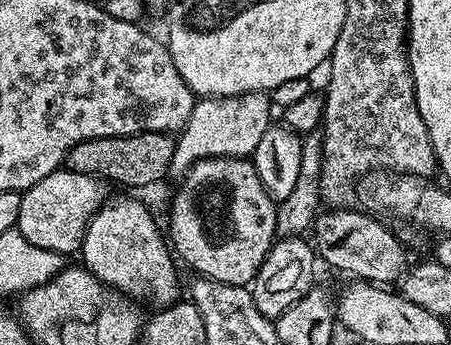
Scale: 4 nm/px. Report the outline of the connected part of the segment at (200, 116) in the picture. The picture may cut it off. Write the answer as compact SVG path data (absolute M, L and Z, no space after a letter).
M265 93L200 98L194 104L189 122L176 134L177 146L175 155L171 155L169 173L180 179L194 163L205 157L252 158L255 147L259 147L259 139L263 139L263 131L270 127L269 109L271 101Z

